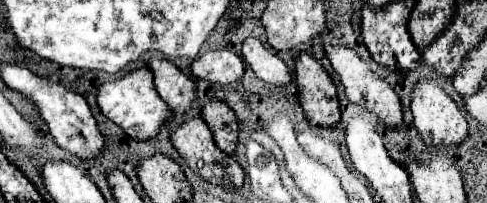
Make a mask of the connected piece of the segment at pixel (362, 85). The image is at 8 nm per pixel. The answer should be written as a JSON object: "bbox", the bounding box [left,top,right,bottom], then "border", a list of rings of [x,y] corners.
{"bbox":[325,45,403,129],"border":[[[325,45],[325,53],[327,53],[327,57],[331,61],[331,67],[335,69],[341,85],[345,87],[345,95],[351,103],[365,107],[367,111],[371,111],[377,117],[377,121],[381,121],[383,125],[387,125],[391,129],[399,129],[403,125],[403,111],[401,111],[399,97],[381,77],[377,77],[369,69],[367,63],[361,61],[361,57],[353,49],[343,47],[343,45]]]}

